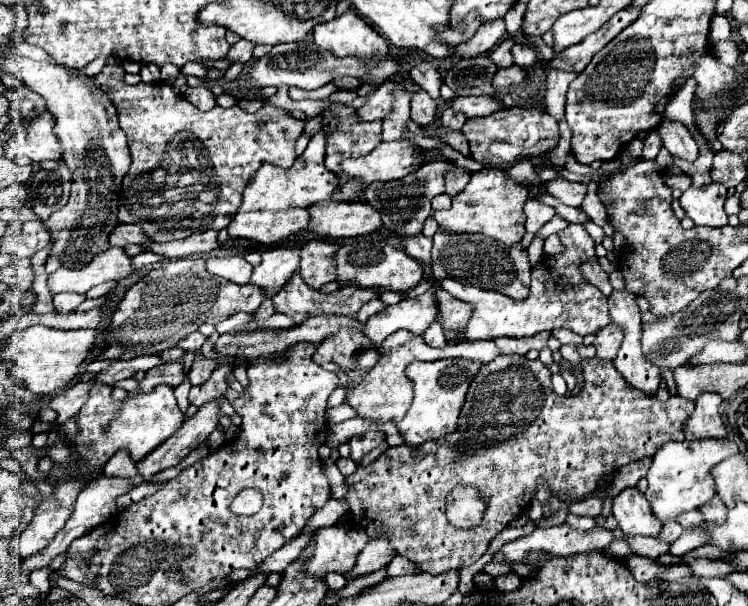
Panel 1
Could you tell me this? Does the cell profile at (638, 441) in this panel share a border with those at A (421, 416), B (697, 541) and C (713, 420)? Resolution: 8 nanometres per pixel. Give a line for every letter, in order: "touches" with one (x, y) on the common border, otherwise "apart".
A: touches (458, 416)
B: apart
C: touches (687, 419)

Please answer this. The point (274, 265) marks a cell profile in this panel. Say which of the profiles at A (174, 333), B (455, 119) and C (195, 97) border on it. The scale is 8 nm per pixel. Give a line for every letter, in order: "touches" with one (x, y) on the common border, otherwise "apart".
A: touches (260, 288)
B: apart
C: apart

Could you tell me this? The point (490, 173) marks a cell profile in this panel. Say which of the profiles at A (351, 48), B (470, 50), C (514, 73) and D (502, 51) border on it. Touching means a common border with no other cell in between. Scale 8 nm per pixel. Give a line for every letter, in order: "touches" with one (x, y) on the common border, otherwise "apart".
A: apart
B: apart
C: apart
D: apart

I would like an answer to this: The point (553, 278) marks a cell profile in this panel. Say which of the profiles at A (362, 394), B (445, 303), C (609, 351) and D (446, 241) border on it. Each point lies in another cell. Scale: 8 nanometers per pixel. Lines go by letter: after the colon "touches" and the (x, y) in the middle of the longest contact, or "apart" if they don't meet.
A: touches (478, 340)
B: touches (461, 300)
C: touches (603, 327)
D: touches (492, 289)

